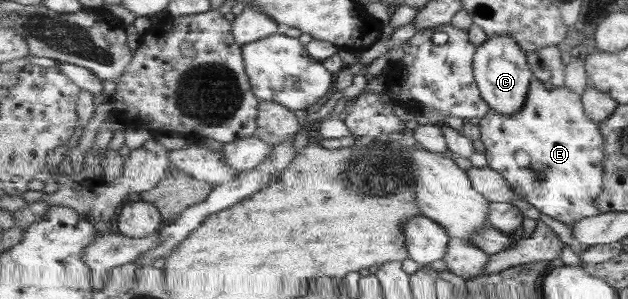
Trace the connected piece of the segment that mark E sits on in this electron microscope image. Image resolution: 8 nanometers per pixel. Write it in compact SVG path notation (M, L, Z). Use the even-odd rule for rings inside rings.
M532 79L527 94L527 102L516 114L504 116L491 110L480 120L481 141L485 146L485 157L489 168L499 173L524 201L534 206L540 213L574 230L576 222L600 216L596 200L603 192L604 184L604 134L596 123L584 112L582 95L566 87L550 90L544 81ZM523 151L531 158L527 168L516 164L516 152Z

